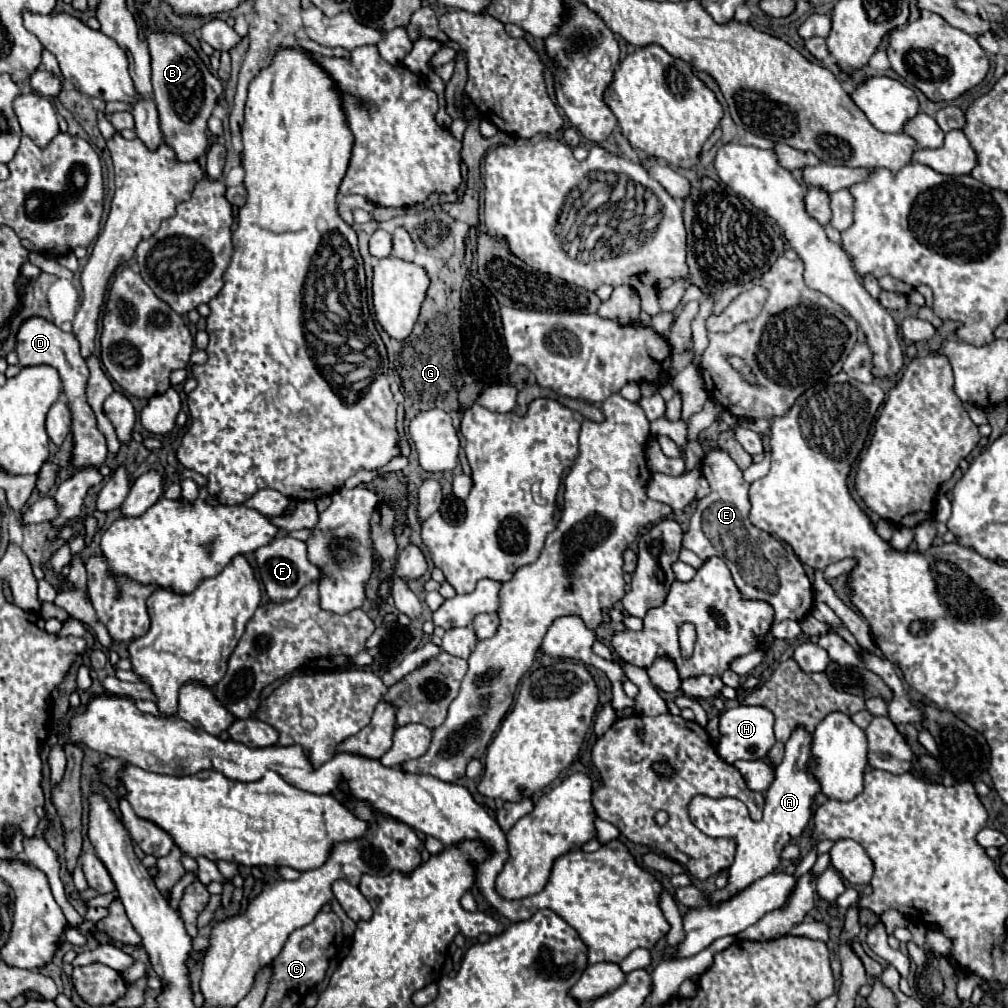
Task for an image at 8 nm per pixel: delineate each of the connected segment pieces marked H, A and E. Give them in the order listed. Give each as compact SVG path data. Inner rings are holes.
M740 705L728 709L720 715L720 743L718 755L726 763L734 763L738 759L764 759L770 747L774 745L774 715L766 707L748 707Z
M798 727L794 737L786 743L786 753L780 765L774 767L774 781L766 791L766 805L762 821L754 823L748 809L742 801L732 797L712 799L706 795L692 797L688 805L688 813L692 823L710 837L732 837L736 839L736 861L730 867L728 885L716 893L730 893L730 889L746 889L750 881L772 873L780 861L780 853L784 845L788 845L794 837L798 837L810 823L810 803L812 797L818 793L818 785L810 781L810 773L806 773L806 761L810 761L810 733Z
M712 449L704 455L700 469L706 481L710 483L710 493L698 501L698 507L690 519L690 529L684 533L682 545L694 551L702 561L708 561L710 557L724 557L742 599L766 601L768 605L772 605L774 625L784 619L804 619L814 605L810 579L798 557L792 551L786 551L784 543L772 537L770 533L764 533L762 549L762 531L754 527L748 519L750 485L742 479L740 467L732 461L732 457L726 451ZM758 565L764 565L764 575L758 575L762 573L762 567L758 571Z

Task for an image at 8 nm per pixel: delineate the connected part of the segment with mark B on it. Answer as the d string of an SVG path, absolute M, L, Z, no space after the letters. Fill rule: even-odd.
M146 29L146 41L152 57L154 103L160 113L160 131L164 135L164 143L174 149L178 161L198 161L208 149L206 121L210 119L216 101L224 91L222 81L212 77L198 53L180 35Z

